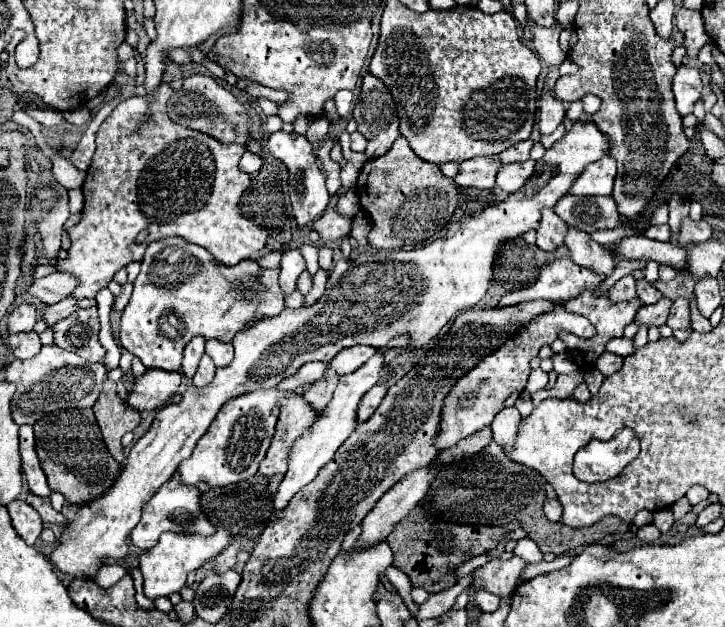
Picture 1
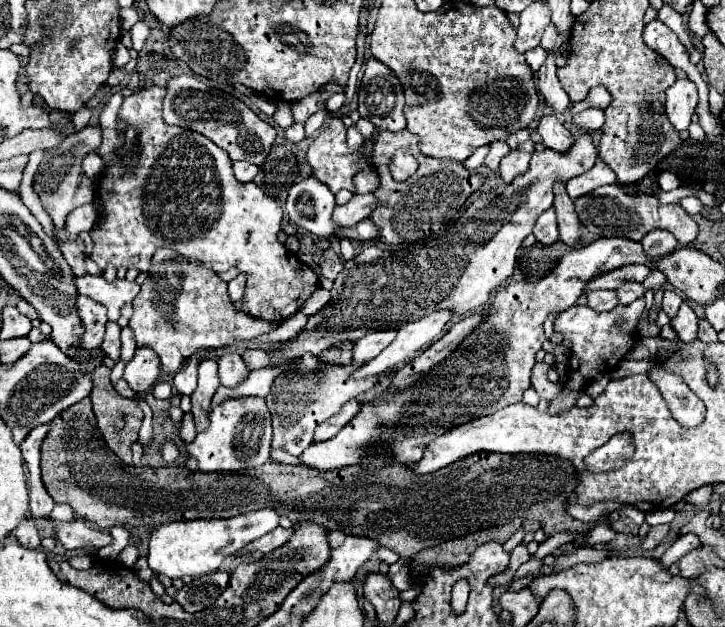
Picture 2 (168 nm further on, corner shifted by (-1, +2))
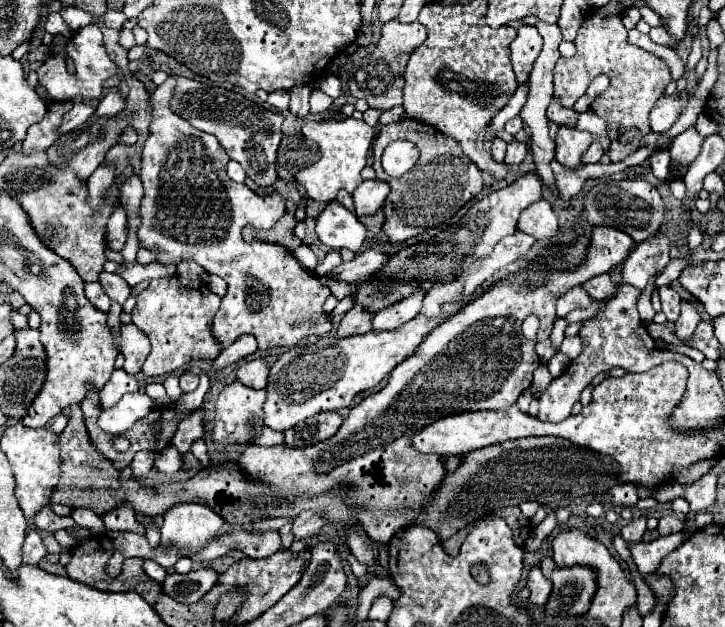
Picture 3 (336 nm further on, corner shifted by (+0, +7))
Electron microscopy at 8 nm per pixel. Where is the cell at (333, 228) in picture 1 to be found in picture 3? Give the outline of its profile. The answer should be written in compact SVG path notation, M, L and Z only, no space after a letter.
M368 179L368 181L362 181L358 185L358 189L354 191L354 205L356 205L356 215L362 217L362 215L372 215L376 213L386 197L390 193L390 187L388 183L380 181L380 179Z

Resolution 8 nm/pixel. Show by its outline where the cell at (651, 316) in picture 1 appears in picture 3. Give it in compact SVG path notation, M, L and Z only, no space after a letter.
M660 287L658 293L660 293L660 303L662 303L664 315L668 317L668 321L676 321L680 315L680 303L682 303L680 295L672 287Z

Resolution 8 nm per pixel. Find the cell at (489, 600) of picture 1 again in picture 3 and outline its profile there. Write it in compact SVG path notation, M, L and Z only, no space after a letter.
M540 567L530 569L526 587L530 589L530 601L534 605L544 605L548 601L548 597L550 597L550 591L552 591L552 583L542 575Z

